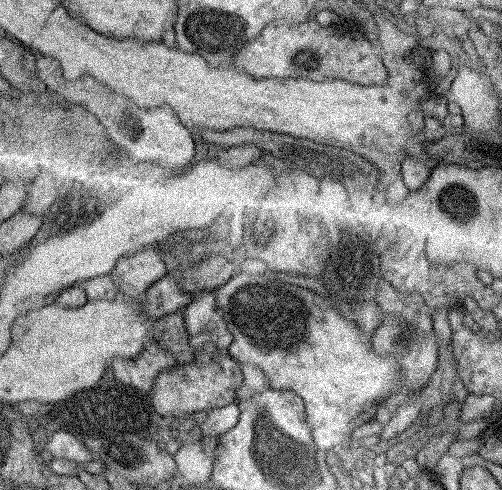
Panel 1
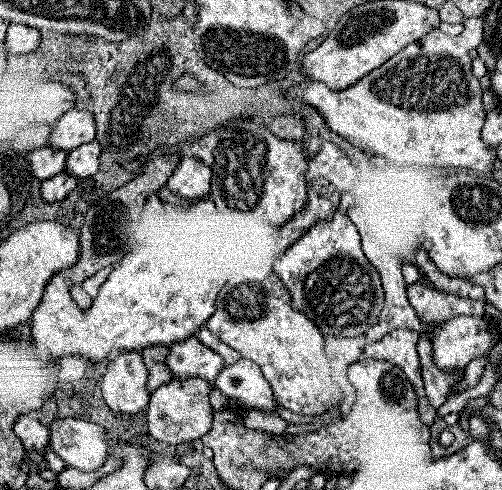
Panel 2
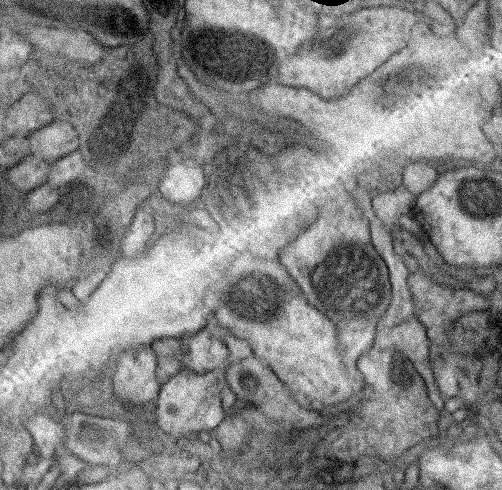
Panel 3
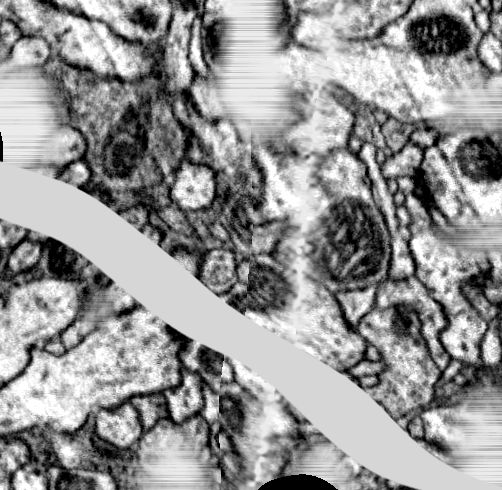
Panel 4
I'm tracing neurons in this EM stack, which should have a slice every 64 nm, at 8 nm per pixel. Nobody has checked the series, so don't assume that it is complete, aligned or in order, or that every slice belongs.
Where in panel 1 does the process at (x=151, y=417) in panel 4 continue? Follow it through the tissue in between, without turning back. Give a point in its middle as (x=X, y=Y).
(x=171, y=331)

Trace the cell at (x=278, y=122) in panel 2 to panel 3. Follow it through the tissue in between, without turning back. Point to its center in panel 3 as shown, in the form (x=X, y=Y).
(x=272, y=144)

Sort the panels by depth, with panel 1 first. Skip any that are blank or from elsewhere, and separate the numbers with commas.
1, 4, 3, 2

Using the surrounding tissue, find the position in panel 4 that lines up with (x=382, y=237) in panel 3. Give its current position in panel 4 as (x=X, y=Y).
(x=384, y=200)

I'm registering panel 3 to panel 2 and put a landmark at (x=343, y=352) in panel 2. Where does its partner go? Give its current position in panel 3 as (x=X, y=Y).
(x=352, y=346)

